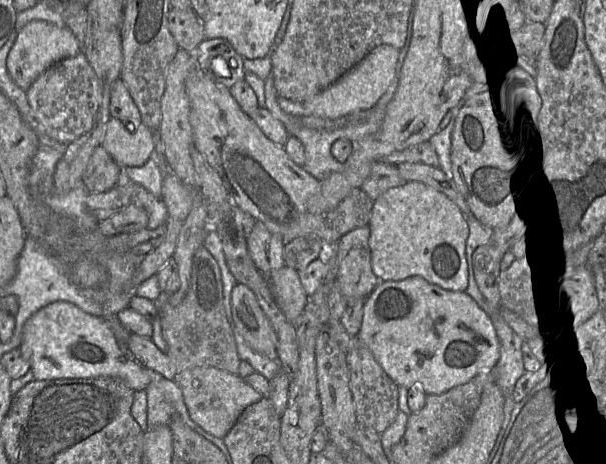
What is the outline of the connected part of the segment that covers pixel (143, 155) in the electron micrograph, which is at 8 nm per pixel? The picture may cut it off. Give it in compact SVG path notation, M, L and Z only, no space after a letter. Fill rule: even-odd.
M110 117L106 124L101 146L120 166L140 166L153 157L156 134L146 125L130 127Z

